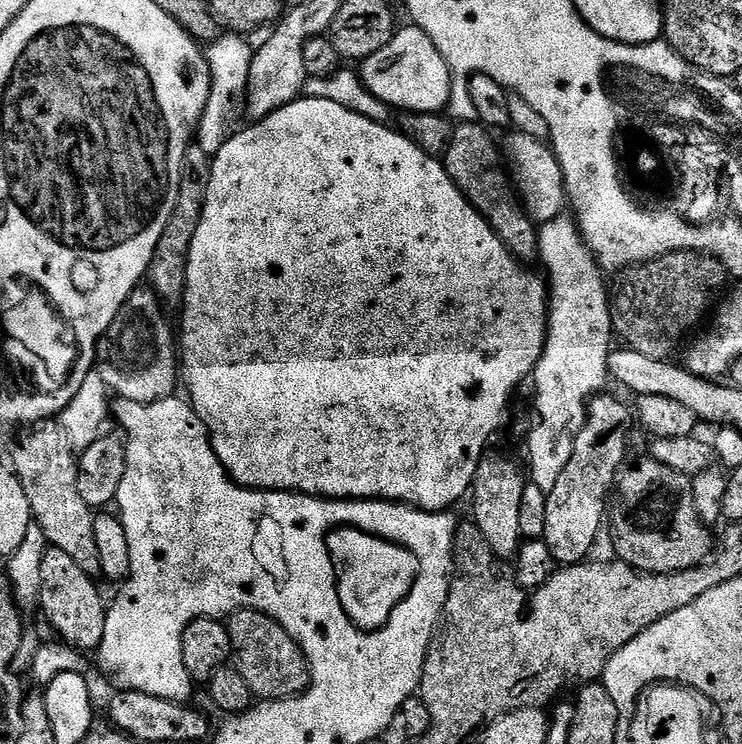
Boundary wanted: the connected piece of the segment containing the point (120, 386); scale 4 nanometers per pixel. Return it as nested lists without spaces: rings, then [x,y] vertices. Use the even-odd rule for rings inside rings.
[[[151,287],[135,288],[126,298],[122,310],[114,318],[111,326],[104,331],[104,337],[96,345],[95,372],[100,375],[102,382],[106,382],[109,393],[115,394],[121,400],[153,404],[173,395],[178,388],[178,340],[172,337],[172,328],[168,325],[165,305]]]

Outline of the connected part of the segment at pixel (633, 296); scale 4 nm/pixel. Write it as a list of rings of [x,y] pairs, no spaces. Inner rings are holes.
[[[685,250],[667,252],[647,264],[635,265],[628,274],[624,280],[624,289],[614,296],[615,335],[619,339],[621,336],[629,349],[646,354],[646,358],[667,360],[673,355],[671,352],[679,346],[680,339],[704,315],[709,315],[714,301],[725,287],[726,269],[711,254]]]

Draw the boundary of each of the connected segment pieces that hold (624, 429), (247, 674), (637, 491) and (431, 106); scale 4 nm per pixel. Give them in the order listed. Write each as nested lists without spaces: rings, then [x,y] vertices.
[[[597,394],[588,401],[588,416],[584,420],[582,430],[574,444],[572,457],[562,472],[562,478],[554,482],[554,490],[548,493],[546,502],[546,530],[542,539],[550,546],[550,554],[554,554],[557,565],[571,566],[587,561],[600,536],[600,527],[606,524],[606,508],[604,503],[609,500],[614,492],[614,485],[625,467],[624,455],[628,452],[628,435],[634,428],[634,412],[620,400],[615,400],[609,394]]]
[[[241,608],[227,617],[226,627],[232,643],[231,663],[246,678],[253,697],[261,701],[289,700],[308,690],[308,659],[296,640],[284,627],[265,612],[256,612],[252,608]]]
[[[645,458],[637,468],[630,468],[619,477],[616,509],[610,512],[612,540],[616,543],[615,555],[638,572],[658,574],[690,570],[705,563],[714,551],[714,532],[702,522],[702,518],[698,518],[698,510],[694,510],[692,477],[671,470],[670,466],[664,466],[662,462],[651,458]]]
[[[419,26],[401,27],[392,40],[386,46],[382,46],[382,50],[378,50],[378,54],[363,61],[361,68],[364,69],[359,69],[358,75],[370,94],[381,99],[382,102],[388,103],[395,110],[403,110],[408,114],[443,113],[448,107],[448,100],[451,98],[453,69],[450,67],[449,61],[445,60],[443,52],[440,52],[435,46],[435,42],[428,37],[427,31]]]

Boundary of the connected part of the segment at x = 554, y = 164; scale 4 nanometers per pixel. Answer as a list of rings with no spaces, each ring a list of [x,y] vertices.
[[[513,131],[502,142],[502,156],[509,174],[509,179],[520,197],[524,209],[537,225],[545,224],[554,218],[563,215],[567,205],[564,175],[556,154],[545,142],[527,135],[525,132]]]

